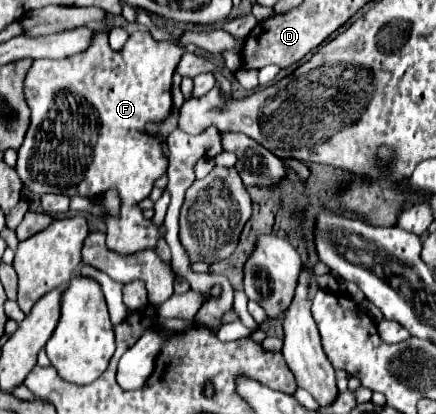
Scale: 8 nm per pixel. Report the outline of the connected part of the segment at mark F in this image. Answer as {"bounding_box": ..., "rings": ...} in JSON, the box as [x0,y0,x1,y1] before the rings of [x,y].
{"bounding_box":[18,24,184,254],"rings":[[[102,24],[98,30],[94,30],[94,42],[84,52],[64,60],[34,60],[26,76],[26,102],[32,110],[32,124],[18,150],[18,176],[36,196],[46,192],[62,192],[66,196],[80,194],[94,198],[112,186],[118,188],[122,208],[118,216],[106,220],[106,244],[122,254],[154,248],[158,236],[164,232],[146,220],[136,204],[150,194],[154,180],[164,176],[168,168],[162,140],[158,136],[148,136],[144,126],[160,126],[164,118],[170,116],[174,108],[170,94],[172,74],[182,54],[184,50],[180,46],[172,42],[158,42],[148,30],[130,34],[126,48],[116,52],[108,44],[108,26]]]}

